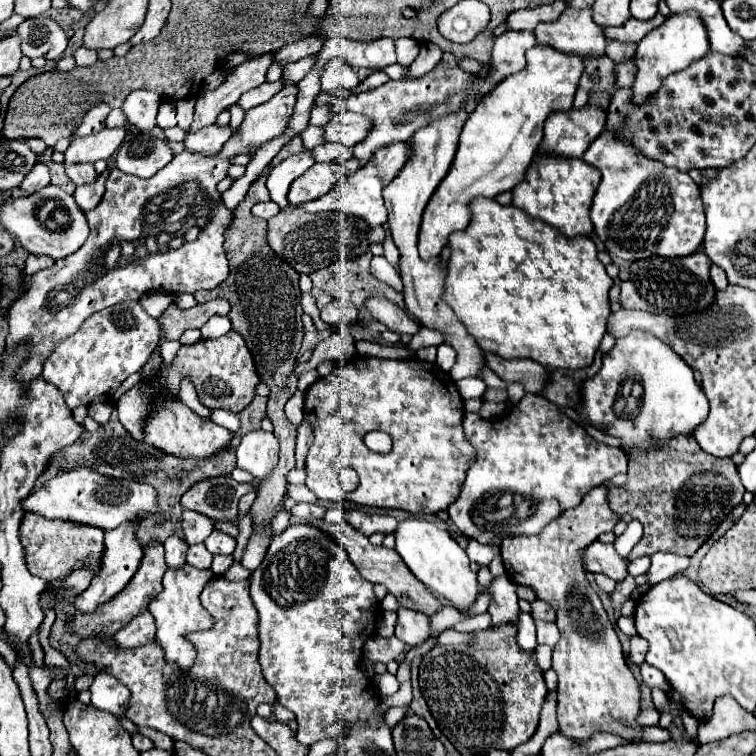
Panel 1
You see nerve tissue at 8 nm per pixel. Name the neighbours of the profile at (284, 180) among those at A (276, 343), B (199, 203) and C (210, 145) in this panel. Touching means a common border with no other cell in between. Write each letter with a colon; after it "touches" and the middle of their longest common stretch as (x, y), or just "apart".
A: touches (267, 188)
B: apart
C: apart

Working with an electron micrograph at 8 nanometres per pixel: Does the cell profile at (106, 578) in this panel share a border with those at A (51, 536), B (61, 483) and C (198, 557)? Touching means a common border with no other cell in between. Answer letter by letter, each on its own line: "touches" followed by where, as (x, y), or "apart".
A: touches (103, 554)
B: touches (123, 523)
C: apart

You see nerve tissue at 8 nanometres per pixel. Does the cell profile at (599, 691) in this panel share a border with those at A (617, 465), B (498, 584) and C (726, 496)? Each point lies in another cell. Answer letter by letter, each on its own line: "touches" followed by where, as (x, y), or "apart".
A: touches (563, 510)
B: touches (511, 580)
C: touches (609, 492)

